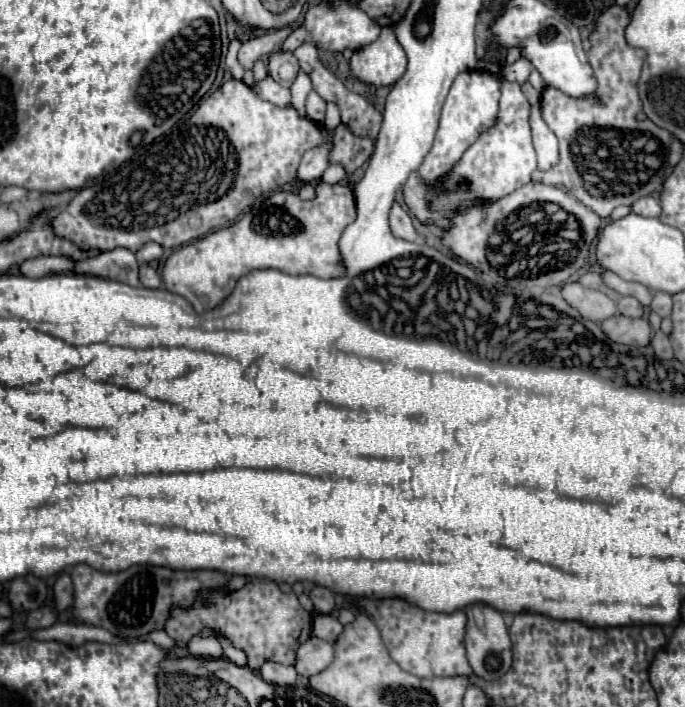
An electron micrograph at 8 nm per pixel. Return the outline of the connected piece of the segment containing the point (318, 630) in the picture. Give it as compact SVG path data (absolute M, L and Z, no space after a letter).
M318 614L318 616L314 616L312 636L332 644L338 638L340 632L342 632L342 624L336 620L336 616L332 616L332 614Z

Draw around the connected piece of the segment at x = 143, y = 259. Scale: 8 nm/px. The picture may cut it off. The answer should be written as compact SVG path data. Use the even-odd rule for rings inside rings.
M148 242L140 252L136 252L136 258L138 258L140 264L148 264L148 262L160 258L162 252L164 252L164 250L162 250L160 244L156 244L156 242Z

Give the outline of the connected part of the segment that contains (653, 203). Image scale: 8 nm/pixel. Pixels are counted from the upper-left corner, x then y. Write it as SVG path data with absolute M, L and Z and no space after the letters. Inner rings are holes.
M644 196L644 198L636 200L636 204L632 204L632 212L638 216L656 218L656 216L660 216L660 204L654 196Z

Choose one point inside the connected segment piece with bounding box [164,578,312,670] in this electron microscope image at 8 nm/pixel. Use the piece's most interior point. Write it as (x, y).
(266, 624)

